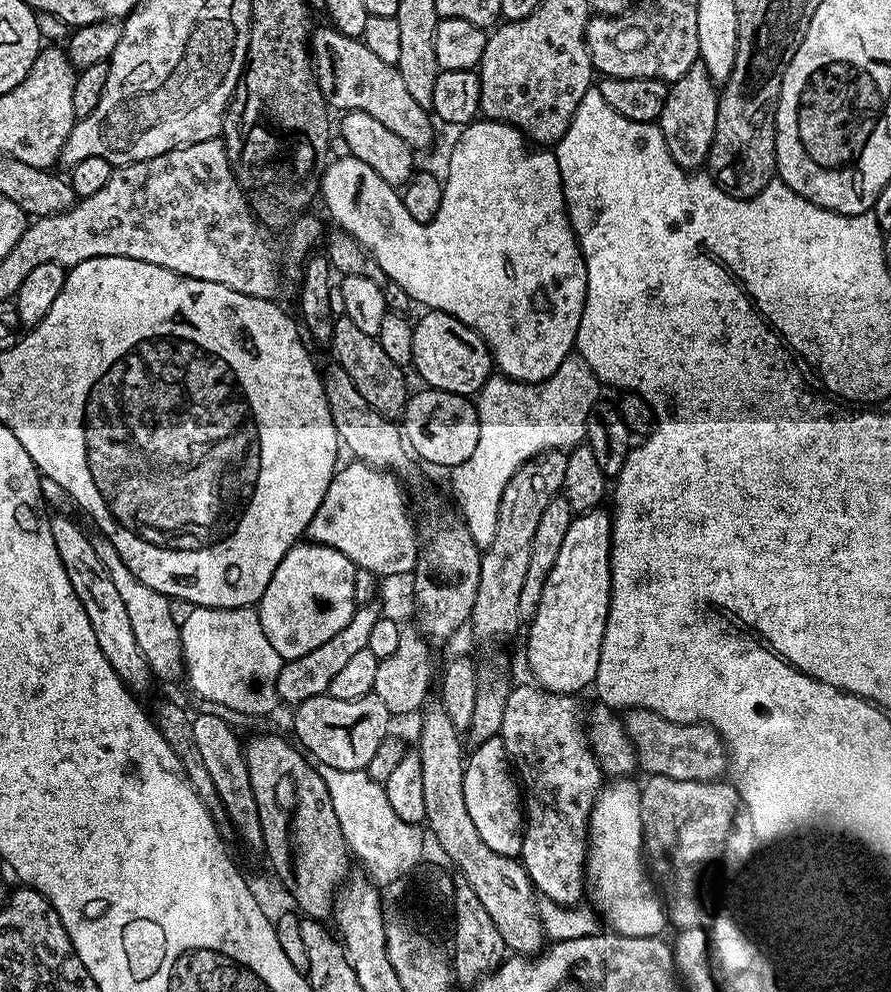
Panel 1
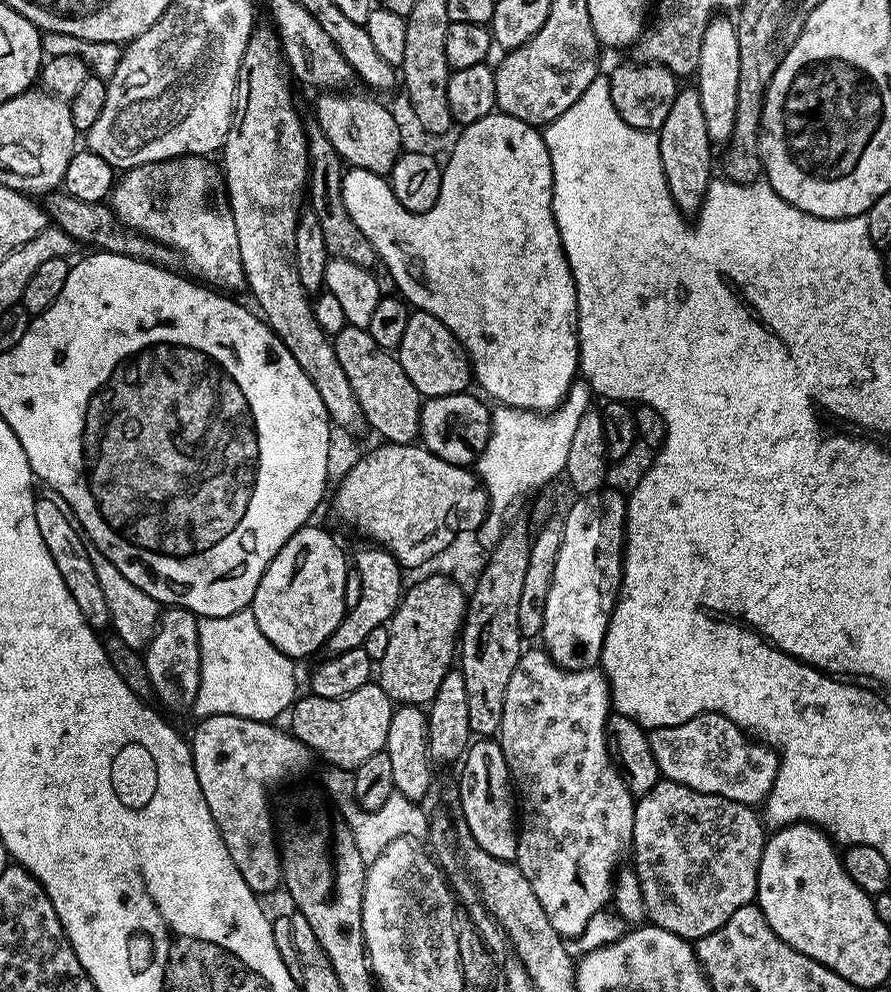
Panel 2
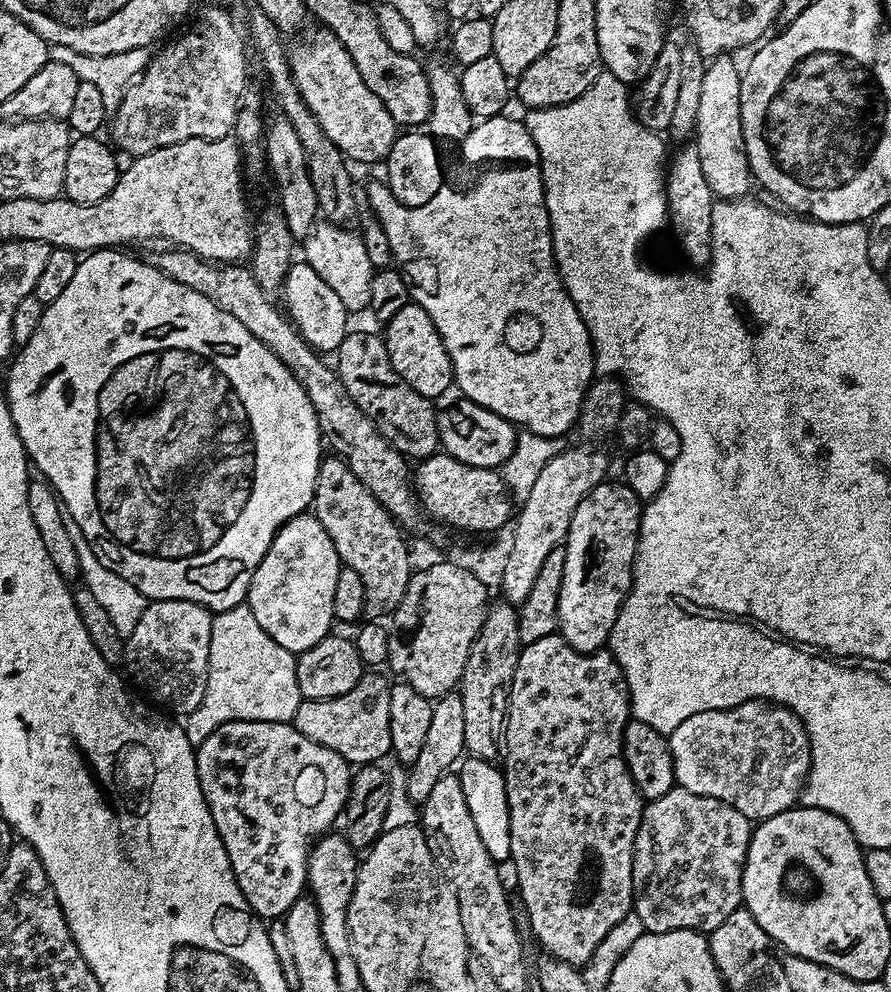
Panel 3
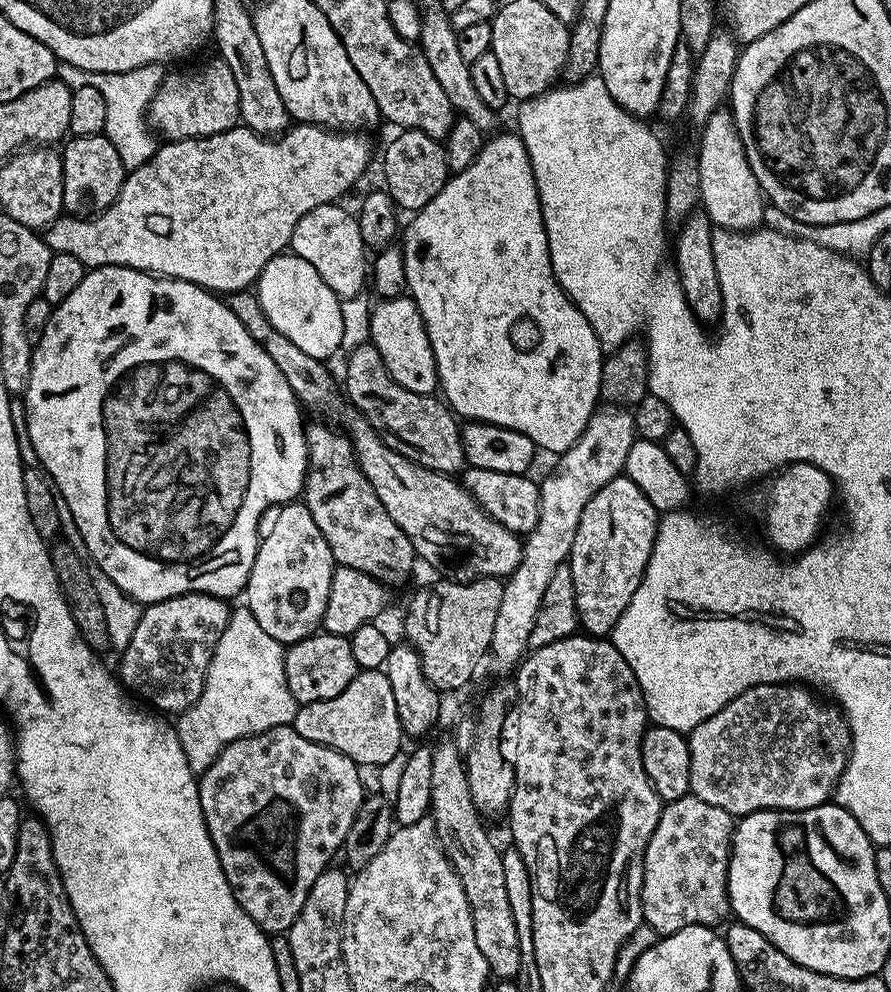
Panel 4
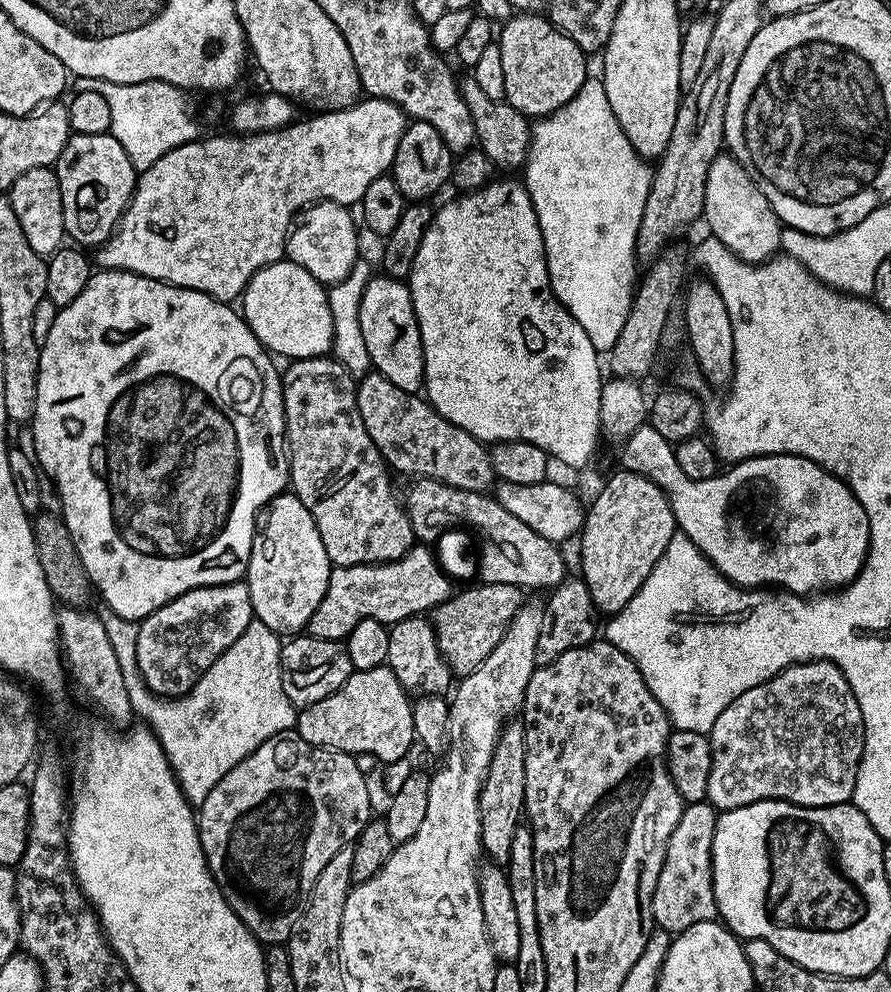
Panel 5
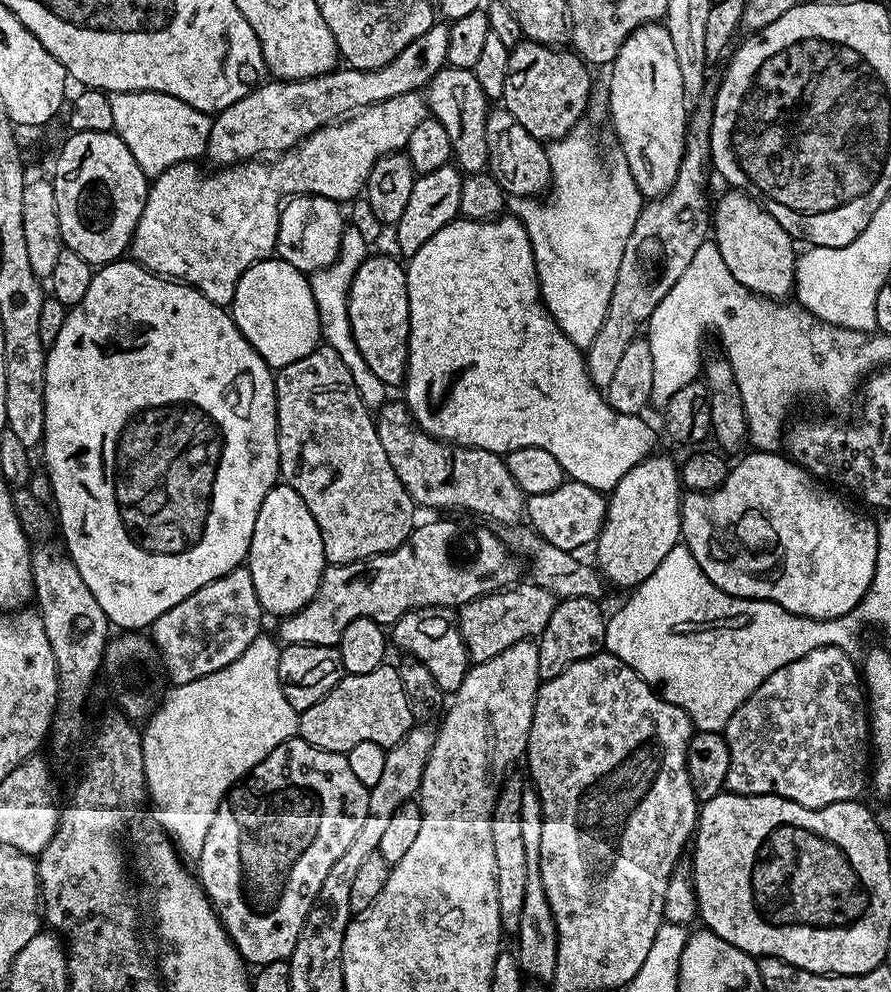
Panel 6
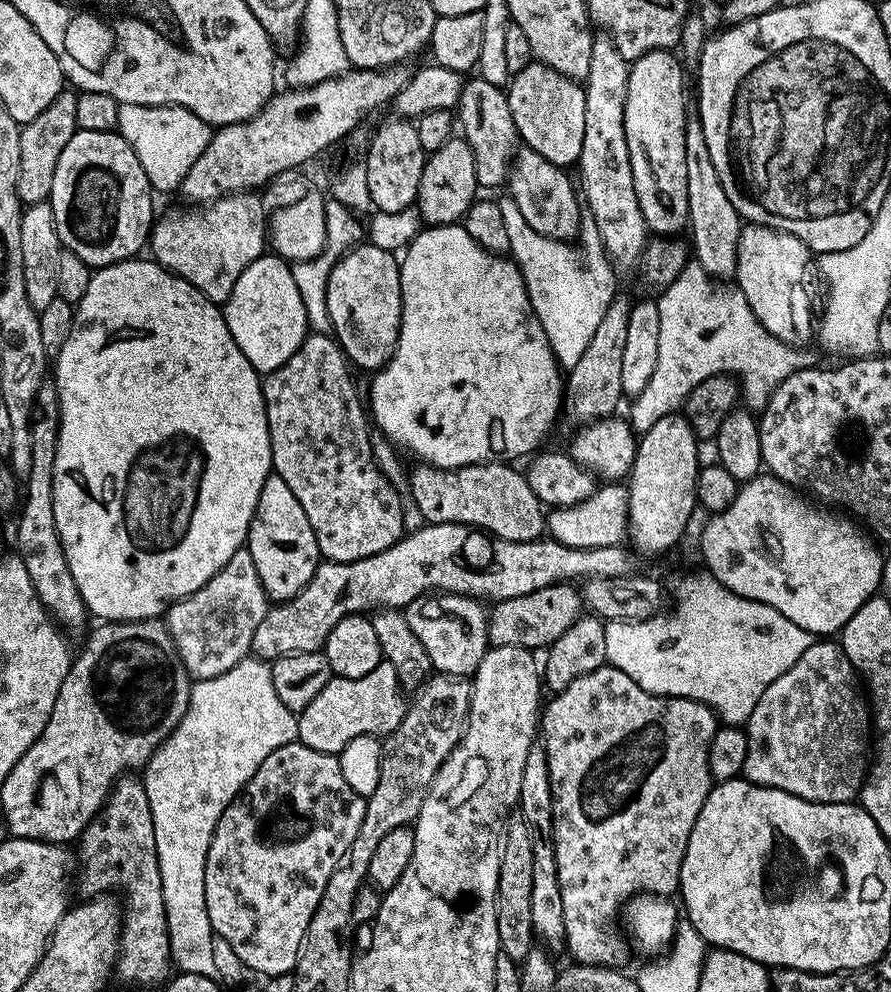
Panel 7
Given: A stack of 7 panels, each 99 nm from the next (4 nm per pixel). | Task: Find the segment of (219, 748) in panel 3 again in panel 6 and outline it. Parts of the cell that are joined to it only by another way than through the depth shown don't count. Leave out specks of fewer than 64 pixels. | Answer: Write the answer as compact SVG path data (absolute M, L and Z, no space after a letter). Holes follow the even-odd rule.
M293 738L284 740L274 750L270 750L270 754L266 754L266 758L262 758L262 762L258 762L258 766L254 766L254 770L250 770L247 776L224 796L224 801L220 803L214 814L210 831L206 834L206 842L202 846L202 854L198 861L198 867L200 867L198 879L216 915L223 922L228 937L232 939L232 945L237 948L240 957L249 965L263 966L279 960L291 961L294 946L298 946L298 938L302 934L302 926L310 914L310 906L318 890L322 890L322 882L326 874L330 874L330 866L334 866L334 862L338 862L342 854L346 854L346 846L354 842L354 837L358 835L362 822L366 822L368 790L366 786L362 786L362 782L358 782L354 770L350 770L350 762L345 753L315 748L310 746L310 742Z

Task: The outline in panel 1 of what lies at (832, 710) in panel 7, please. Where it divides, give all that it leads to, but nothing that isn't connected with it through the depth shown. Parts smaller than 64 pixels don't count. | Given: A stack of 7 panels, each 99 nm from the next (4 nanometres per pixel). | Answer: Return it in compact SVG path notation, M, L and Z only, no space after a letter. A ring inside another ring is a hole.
M629 708L623 713L622 716L624 722L624 729L626 734L630 738L630 742L634 746L636 751L636 759L638 761L639 767L641 769L645 768L645 773L654 775L654 776L665 776L666 778L678 778L679 780L715 780L719 781L720 776L724 771L729 771L730 768L730 757L728 754L727 748L724 747L724 740L719 734L717 734L715 728L712 728L708 724L679 724L678 722L670 722L670 718L662 718L662 714L654 714L650 710L645 708Z

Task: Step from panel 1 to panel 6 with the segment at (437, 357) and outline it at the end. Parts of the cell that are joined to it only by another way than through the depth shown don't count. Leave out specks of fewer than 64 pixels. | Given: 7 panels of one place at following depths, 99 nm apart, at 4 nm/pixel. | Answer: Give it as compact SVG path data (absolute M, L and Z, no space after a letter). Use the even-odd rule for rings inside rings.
M372 254L362 262L362 266L358 266L358 274L354 274L348 295L348 313L354 342L358 342L362 358L366 358L366 366L370 366L384 384L400 386L408 375L410 302L405 265L395 255L392 256Z

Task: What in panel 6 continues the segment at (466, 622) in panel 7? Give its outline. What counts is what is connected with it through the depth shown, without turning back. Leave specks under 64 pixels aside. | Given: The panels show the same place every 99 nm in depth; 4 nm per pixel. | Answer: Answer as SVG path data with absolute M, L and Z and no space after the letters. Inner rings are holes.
M415 608L410 610L391 625L390 640L411 659L422 662L422 666L426 666L426 670L434 674L434 682L438 682L438 686L446 694L455 693L458 685L466 678L470 661L459 623L454 619L453 609Z

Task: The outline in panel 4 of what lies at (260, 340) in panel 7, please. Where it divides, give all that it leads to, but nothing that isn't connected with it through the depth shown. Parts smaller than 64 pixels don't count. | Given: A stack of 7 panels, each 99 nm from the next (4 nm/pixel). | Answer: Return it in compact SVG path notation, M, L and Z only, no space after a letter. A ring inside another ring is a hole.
M293 252L280 253L263 268L256 283L256 293L267 320L298 349L323 361L339 353L342 342L342 300L323 282L310 262Z

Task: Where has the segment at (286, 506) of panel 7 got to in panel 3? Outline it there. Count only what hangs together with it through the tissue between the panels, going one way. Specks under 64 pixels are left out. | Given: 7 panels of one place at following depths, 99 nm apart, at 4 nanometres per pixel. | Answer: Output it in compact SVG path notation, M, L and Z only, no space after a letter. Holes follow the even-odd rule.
M315 515L295 516L272 539L268 553L262 558L258 570L254 570L246 597L247 606L254 618L258 618L258 626L262 626L262 630L266 630L266 634L270 634L270 638L274 638L279 646L294 654L305 652L333 631L332 616L337 615L336 587L341 570L340 556L334 550L334 542L330 542L330 534L326 534Z

